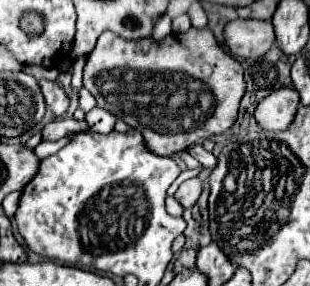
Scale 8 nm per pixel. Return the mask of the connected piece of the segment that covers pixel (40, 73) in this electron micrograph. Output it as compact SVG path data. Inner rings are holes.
M24 65L22 71L24 73L30 73L36 79L52 79L52 81L60 75L58 68L46 68L42 67L42 65Z

